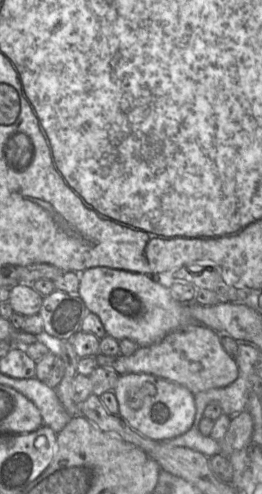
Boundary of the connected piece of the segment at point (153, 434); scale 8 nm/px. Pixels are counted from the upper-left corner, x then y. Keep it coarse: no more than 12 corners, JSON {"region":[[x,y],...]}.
{"region":[[147,373],[120,375],[119,415],[155,441],[193,425],[194,394]]}

